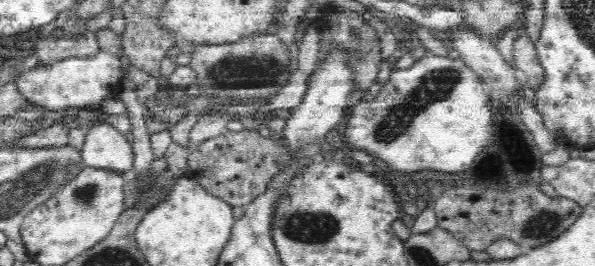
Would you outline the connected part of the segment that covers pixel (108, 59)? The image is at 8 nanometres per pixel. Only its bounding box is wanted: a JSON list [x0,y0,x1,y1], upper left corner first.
[16,51,122,110]

